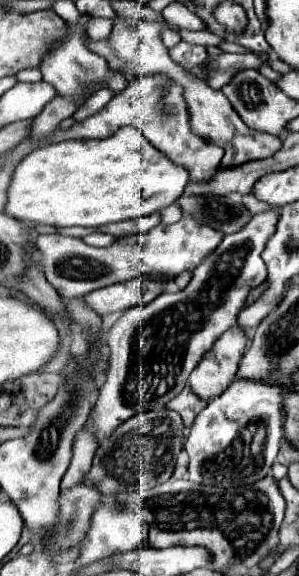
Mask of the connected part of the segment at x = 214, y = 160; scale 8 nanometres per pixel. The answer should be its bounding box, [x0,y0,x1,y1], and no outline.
[50,74,224,180]

